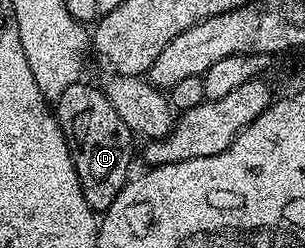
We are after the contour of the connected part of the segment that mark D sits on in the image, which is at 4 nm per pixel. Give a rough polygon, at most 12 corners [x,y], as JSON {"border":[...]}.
{"border":[[101,87],[56,97],[84,202],[101,214],[130,172],[132,133]]}

